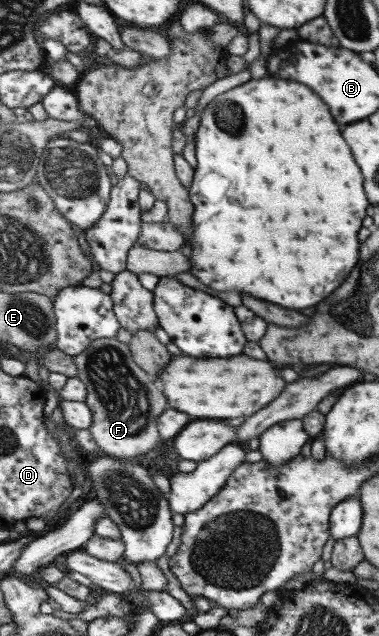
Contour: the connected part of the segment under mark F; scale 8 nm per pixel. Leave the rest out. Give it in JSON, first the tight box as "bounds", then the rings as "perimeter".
{"bounds":[72,338,165,462],"perimeter":[[[114,338],[93,340],[72,359],[76,377],[86,389],[84,404],[92,414],[88,428],[92,441],[103,455],[139,462],[160,439],[155,420],[165,408],[165,398],[155,388],[155,378],[133,362],[128,345]]]}

